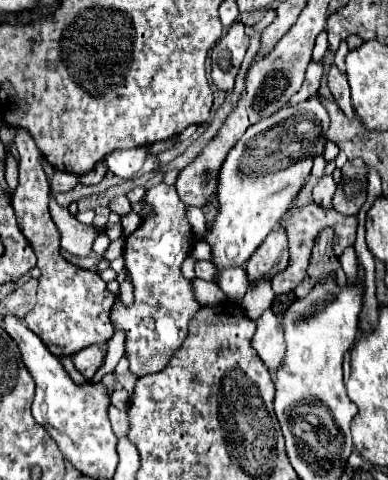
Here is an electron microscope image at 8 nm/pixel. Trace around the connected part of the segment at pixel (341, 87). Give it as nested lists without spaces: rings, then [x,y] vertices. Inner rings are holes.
[[[333,65],[327,77],[329,77],[329,89],[331,89],[331,93],[333,93],[335,103],[341,107],[341,111],[343,111],[349,119],[357,119],[357,113],[355,113],[353,103],[351,103],[351,95],[349,95],[349,83],[347,83],[345,75],[341,75],[341,73],[337,71],[337,67]]]

